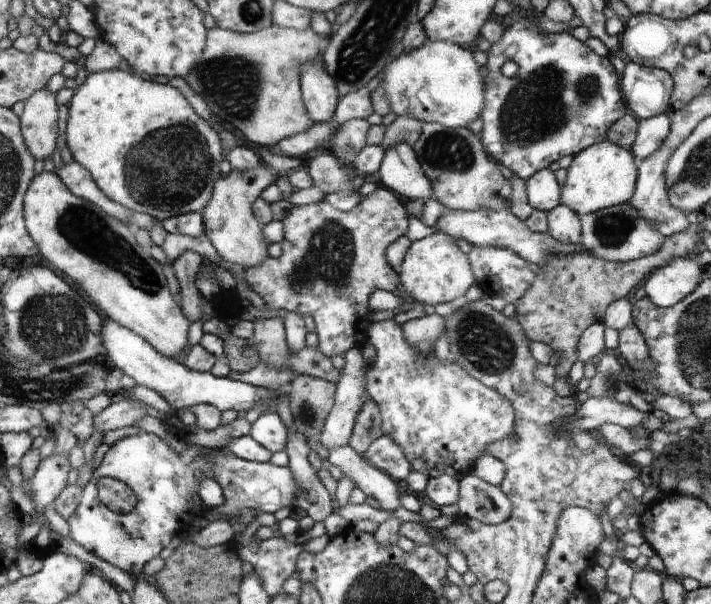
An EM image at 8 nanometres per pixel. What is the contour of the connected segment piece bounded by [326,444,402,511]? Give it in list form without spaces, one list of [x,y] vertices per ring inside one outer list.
[[[349,444],[334,448],[328,454],[327,466],[339,469],[348,476],[368,498],[374,498],[384,510],[402,508],[398,483],[384,471],[370,466]]]

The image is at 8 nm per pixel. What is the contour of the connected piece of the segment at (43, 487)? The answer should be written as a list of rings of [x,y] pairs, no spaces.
[[[53,453],[39,463],[30,483],[36,514],[43,515],[44,507],[58,500],[68,486],[68,474],[72,469],[70,456],[66,454]]]

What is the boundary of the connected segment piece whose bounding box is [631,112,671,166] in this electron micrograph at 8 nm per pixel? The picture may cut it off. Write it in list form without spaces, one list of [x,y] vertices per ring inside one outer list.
[[[665,112],[652,118],[639,121],[636,139],[631,146],[638,166],[640,166],[650,154],[658,152],[658,148],[660,148],[661,143],[666,140],[666,137],[670,134],[670,130],[670,119],[666,116]]]

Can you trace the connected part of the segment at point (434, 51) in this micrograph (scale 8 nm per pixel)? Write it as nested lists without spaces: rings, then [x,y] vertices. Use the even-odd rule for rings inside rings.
[[[427,39],[422,48],[404,51],[385,66],[379,86],[394,114],[412,114],[424,123],[438,123],[448,128],[466,127],[485,110],[487,90],[482,96],[478,63],[470,50],[451,42]]]

